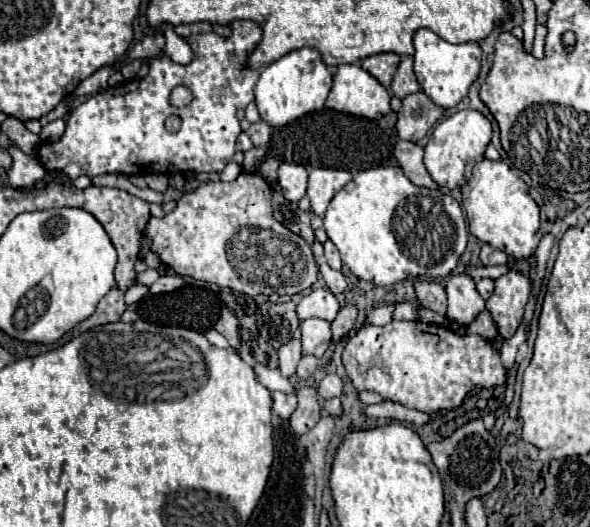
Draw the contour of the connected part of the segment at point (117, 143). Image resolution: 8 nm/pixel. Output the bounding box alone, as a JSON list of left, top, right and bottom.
[37,20,263,182]

